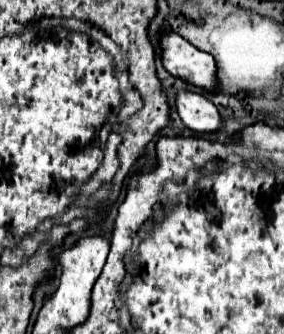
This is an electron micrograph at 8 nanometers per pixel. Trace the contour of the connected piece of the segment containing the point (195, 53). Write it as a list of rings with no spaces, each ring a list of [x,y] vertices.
[[[162,31],[158,39],[162,49],[162,65],[170,75],[208,91],[214,89],[216,63],[210,53],[196,49],[174,31]]]

